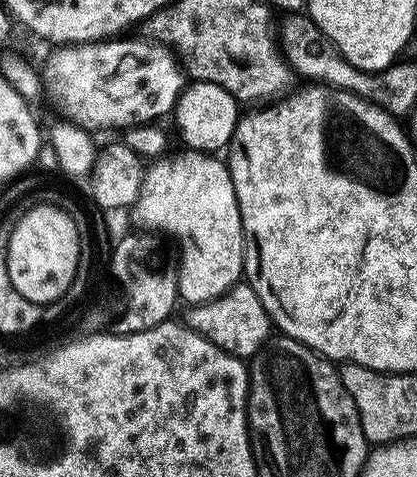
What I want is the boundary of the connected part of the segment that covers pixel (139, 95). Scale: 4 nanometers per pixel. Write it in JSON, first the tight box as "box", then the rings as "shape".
{"box":[50,39,188,129],"shape":[[[111,39],[102,40],[97,43],[84,43],[84,44],[71,44],[64,45],[55,48],[54,53],[50,57],[50,69],[55,79],[62,85],[62,99],[68,103],[68,115],[67,118],[72,123],[85,129],[93,129],[92,127],[124,127],[123,129],[131,129],[141,125],[151,124],[153,121],[160,121],[163,115],[171,116],[176,110],[176,102],[180,98],[180,94],[184,87],[187,86],[188,77],[183,69],[183,66],[179,63],[179,60],[175,57],[175,54],[163,43],[149,39],[150,41],[144,42],[140,39]]]}

